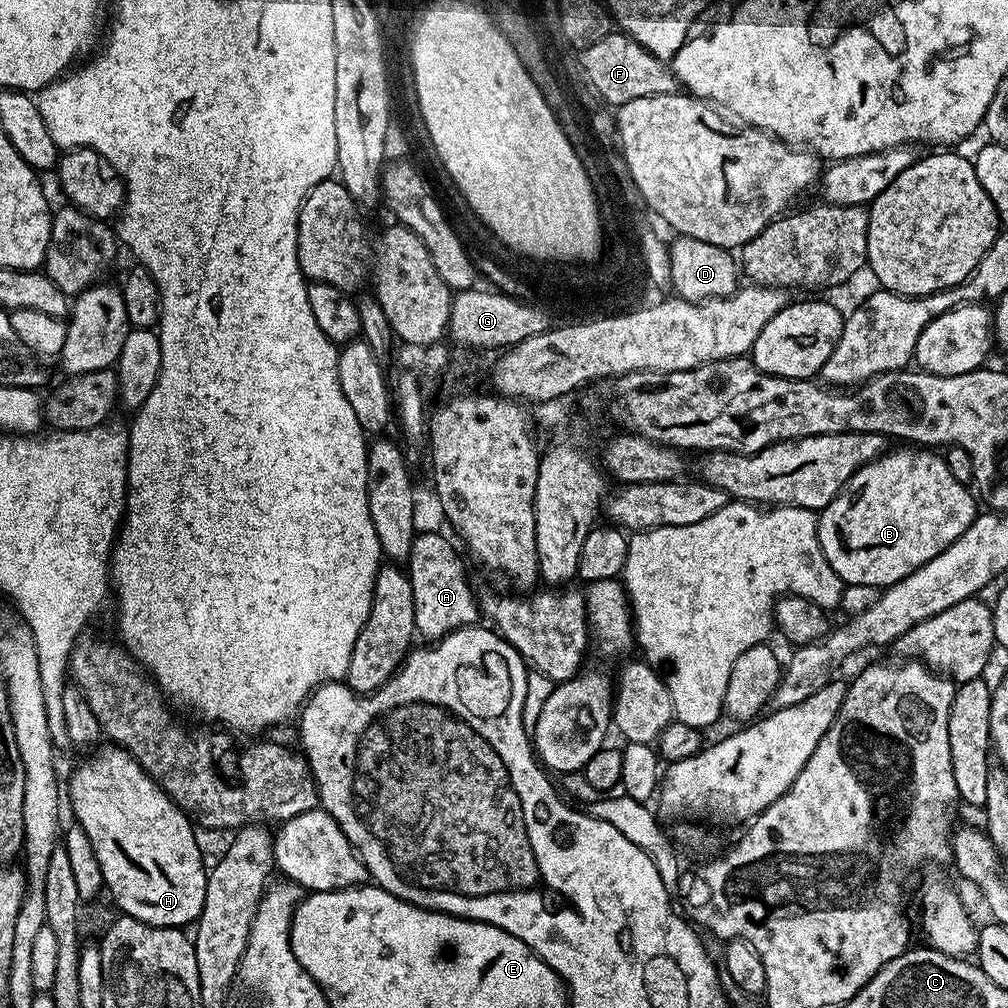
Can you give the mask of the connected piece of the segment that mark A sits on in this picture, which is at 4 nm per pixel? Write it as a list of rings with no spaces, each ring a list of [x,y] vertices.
[[[421,531],[414,538],[414,546],[410,546],[410,558],[406,561],[406,571],[408,573],[408,577],[410,578],[410,586],[414,590],[414,622],[416,623],[416,631],[422,637],[425,636],[425,641],[428,642],[438,642],[444,636],[449,636],[450,633],[456,632],[459,628],[467,628],[469,626],[475,625],[477,623],[476,619],[481,619],[482,616],[482,608],[478,603],[478,596],[476,600],[476,596],[472,593],[472,584],[468,581],[468,572],[464,569],[464,564],[460,561],[460,556],[456,553],[456,548],[451,544],[450,541],[447,540],[446,537],[443,536],[440,532],[424,532]]]

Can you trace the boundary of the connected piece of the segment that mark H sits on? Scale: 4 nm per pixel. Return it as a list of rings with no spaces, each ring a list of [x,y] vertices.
[[[100,746],[91,753],[92,761],[84,764],[81,768],[76,768],[72,772],[72,777],[68,780],[68,792],[66,788],[66,800],[72,803],[72,812],[76,815],[75,823],[82,830],[86,830],[86,838],[90,838],[90,846],[94,846],[94,854],[98,854],[98,866],[102,866],[102,878],[107,895],[112,895],[114,903],[120,907],[119,911],[125,916],[132,916],[140,920],[143,924],[158,926],[159,928],[183,929],[184,924],[195,925],[196,920],[202,914],[202,906],[206,902],[206,882],[208,873],[204,856],[200,853],[200,844],[196,841],[197,829],[187,812],[182,811],[179,806],[168,797],[156,784],[155,778],[137,762],[125,748],[115,746]]]

